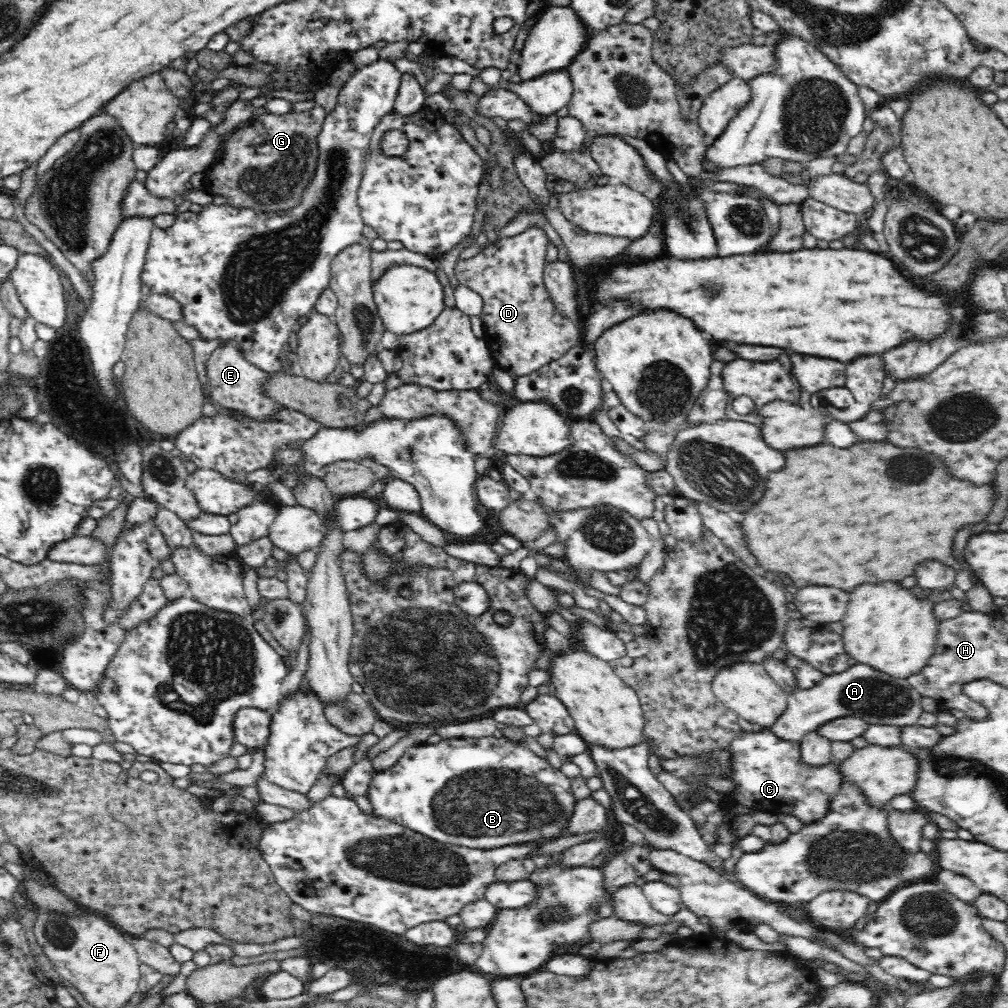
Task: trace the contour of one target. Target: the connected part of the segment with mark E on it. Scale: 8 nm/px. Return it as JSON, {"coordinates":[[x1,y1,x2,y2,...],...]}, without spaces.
{"coordinates":[[222,340,222,344,208,356,205,370,209,380,210,396,225,409,242,414,246,419,254,422,268,422,268,420,276,418,276,414,287,409,286,406,278,403,266,393,266,386,270,382,270,373,246,359,246,355,242,353,241,344,237,340]]}

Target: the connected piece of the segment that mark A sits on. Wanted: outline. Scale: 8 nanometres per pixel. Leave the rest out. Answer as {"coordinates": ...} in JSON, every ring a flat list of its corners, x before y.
{"coordinates":[[857,663,839,674,824,675,824,678,817,685,808,690,794,689,790,692,787,698,786,710,778,717,778,720,771,728,782,739,801,741,806,733,841,716,862,717,868,723,914,725,917,716,924,711,920,702,921,698,921,694,918,694,918,691,910,686,906,677,895,677,868,664]]}

